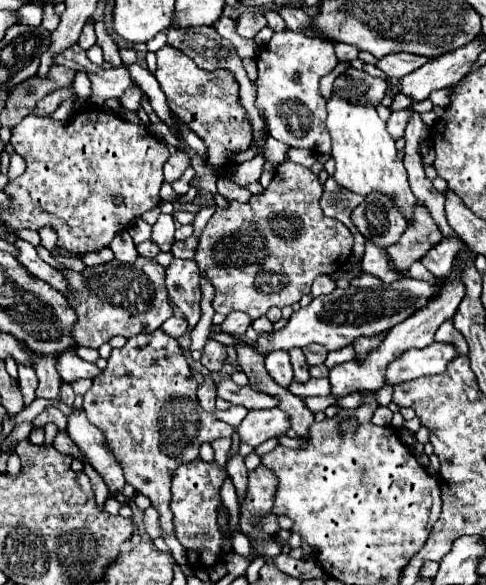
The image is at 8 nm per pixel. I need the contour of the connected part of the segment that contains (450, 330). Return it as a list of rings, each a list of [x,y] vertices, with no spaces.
[[[451,319],[438,328],[434,340],[453,344],[457,348],[458,354],[468,354],[468,344],[462,334],[455,329]]]

